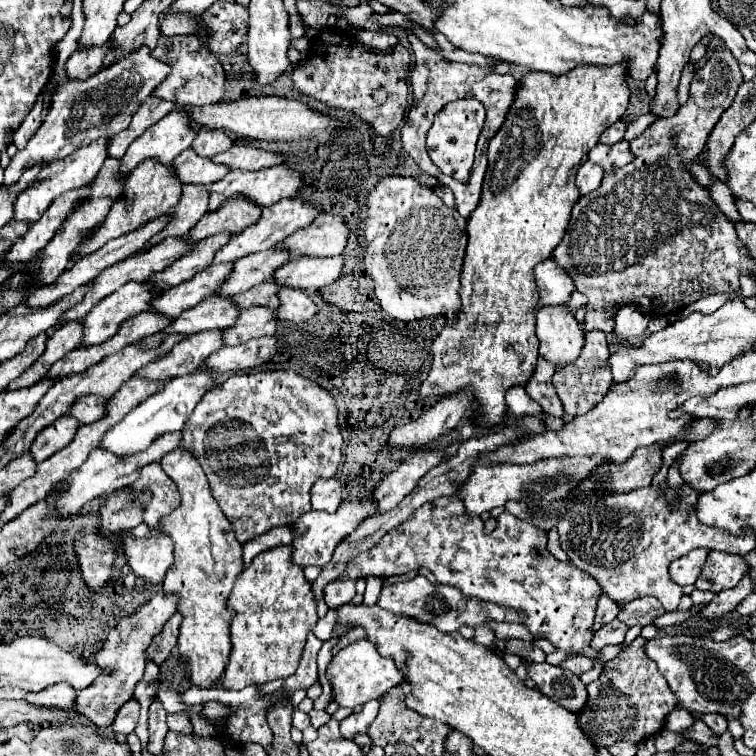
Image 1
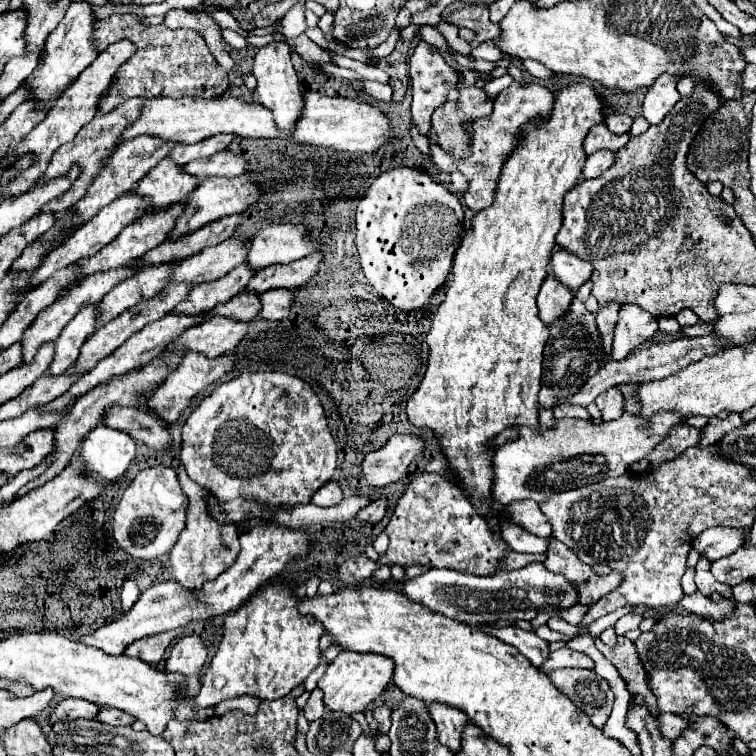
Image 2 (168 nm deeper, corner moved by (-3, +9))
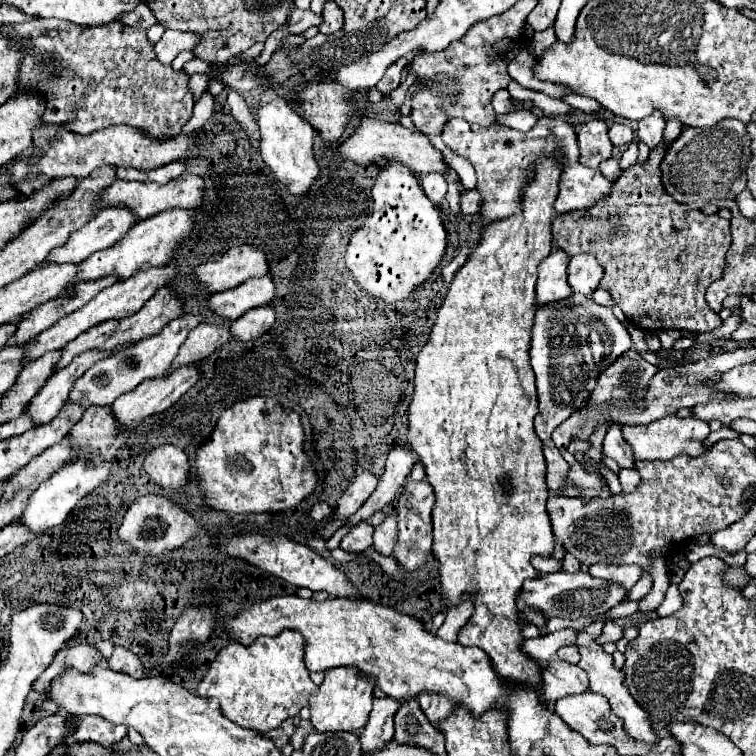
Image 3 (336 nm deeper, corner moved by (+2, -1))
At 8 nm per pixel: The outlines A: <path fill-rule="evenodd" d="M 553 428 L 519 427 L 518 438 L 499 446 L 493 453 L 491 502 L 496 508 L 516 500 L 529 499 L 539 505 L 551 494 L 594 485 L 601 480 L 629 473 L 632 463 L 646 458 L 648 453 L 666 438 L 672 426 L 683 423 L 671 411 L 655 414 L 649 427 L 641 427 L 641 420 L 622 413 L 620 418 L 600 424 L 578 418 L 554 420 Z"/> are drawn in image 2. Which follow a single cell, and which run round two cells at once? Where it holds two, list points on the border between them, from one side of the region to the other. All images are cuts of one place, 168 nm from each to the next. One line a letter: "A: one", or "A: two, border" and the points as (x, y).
A: one

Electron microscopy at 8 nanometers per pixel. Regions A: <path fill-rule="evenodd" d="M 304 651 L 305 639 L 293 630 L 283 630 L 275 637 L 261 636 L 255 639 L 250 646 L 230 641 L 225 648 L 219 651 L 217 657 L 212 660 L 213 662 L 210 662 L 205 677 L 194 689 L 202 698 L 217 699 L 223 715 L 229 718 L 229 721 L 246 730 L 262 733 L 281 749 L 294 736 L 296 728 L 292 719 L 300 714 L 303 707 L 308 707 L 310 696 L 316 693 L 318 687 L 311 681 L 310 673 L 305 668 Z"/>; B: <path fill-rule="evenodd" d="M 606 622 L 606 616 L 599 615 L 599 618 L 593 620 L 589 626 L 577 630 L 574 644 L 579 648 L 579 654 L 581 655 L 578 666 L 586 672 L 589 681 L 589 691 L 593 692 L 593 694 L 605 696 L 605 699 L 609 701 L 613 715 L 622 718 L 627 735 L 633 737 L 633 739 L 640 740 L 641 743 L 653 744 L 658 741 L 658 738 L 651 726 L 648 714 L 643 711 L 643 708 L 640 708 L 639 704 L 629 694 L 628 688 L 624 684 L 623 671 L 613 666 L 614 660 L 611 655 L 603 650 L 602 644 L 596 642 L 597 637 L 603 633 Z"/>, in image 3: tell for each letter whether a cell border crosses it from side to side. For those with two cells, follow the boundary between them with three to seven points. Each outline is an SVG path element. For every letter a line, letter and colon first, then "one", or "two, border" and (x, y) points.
A: two, border (292, 718), (289, 717), (275, 729), (266, 731), (263, 734)
B: one

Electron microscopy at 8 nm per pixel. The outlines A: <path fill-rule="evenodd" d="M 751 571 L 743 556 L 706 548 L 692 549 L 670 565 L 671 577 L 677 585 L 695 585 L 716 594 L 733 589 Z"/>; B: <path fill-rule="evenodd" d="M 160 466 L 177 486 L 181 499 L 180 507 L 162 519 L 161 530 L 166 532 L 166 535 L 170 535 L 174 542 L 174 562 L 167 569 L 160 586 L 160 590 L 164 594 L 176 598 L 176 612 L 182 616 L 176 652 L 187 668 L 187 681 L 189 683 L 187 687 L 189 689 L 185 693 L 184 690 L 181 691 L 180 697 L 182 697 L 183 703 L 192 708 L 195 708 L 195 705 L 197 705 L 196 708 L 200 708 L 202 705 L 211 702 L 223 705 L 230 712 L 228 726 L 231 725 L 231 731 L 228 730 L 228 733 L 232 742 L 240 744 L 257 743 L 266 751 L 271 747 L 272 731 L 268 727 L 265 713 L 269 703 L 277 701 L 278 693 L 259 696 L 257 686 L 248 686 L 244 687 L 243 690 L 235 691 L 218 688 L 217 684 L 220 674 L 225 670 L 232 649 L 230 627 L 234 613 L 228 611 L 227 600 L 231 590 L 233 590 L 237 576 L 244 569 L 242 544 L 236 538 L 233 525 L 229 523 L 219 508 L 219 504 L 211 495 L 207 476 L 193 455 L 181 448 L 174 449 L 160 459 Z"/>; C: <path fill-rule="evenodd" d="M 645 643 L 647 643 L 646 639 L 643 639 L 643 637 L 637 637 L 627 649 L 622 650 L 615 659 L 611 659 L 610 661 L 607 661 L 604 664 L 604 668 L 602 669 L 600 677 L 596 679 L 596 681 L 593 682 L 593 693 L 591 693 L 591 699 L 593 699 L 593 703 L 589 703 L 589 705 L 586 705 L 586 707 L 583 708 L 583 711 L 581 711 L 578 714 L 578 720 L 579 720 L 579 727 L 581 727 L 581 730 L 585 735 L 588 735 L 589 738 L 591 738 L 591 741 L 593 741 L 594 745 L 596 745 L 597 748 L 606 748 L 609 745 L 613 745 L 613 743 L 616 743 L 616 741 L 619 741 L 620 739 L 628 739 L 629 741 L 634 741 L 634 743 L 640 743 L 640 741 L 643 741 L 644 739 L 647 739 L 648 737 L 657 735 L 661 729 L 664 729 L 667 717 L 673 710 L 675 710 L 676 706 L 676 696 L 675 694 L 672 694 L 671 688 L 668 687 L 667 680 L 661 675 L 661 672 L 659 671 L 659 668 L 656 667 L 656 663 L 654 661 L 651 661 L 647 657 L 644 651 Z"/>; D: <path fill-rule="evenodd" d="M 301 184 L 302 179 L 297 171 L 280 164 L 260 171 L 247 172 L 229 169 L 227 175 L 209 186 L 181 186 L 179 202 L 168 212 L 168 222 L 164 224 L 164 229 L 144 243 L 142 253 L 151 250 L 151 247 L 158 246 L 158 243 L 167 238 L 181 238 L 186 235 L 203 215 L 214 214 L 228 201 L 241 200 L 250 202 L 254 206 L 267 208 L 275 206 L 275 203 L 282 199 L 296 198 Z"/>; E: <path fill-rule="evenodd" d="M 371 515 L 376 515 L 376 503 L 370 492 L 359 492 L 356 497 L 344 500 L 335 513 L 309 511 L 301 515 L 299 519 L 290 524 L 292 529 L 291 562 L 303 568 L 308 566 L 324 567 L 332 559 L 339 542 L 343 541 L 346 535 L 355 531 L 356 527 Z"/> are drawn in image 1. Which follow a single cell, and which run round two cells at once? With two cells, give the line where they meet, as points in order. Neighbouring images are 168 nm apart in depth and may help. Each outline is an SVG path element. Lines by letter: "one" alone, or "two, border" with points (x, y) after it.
A: two, border (711, 550), (702, 567), (694, 584)
B: two, border (189, 685), (194, 684), (201, 687), (217, 686)
C: one
D: two, border (206, 186), (207, 200), (207, 213)
E: one

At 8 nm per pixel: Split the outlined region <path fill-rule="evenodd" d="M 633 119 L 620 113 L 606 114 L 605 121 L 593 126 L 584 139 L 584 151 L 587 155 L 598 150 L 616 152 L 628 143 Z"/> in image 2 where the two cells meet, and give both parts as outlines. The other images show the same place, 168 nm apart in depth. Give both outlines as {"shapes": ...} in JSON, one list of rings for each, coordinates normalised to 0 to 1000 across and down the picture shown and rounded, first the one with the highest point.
{"shapes":[[[[806,149],[800,155],[800,164],[804,172],[815,179],[832,176],[836,163],[837,157],[824,149]]],[[[800,160],[784,167],[772,184],[772,200],[776,205],[791,198],[807,198],[815,201],[831,189],[833,177],[815,179],[804,172]]]]}

